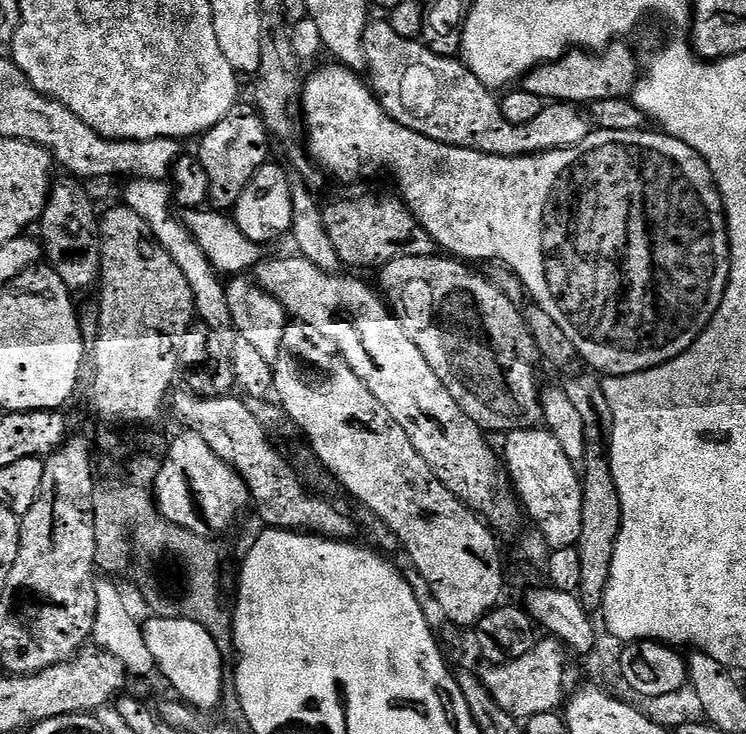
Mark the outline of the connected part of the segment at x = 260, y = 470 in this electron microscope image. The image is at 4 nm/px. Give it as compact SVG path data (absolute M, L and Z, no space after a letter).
M176 390L171 393L170 408L171 404L172 416L180 426L189 432L202 434L206 446L210 446L210 450L214 450L214 454L218 454L218 458L227 462L246 482L251 507L254 512L256 508L264 526L324 536L327 540L352 542L357 539L355 519L349 513L347 516L339 512L330 501L304 489L287 458L268 441L269 429L250 414L250 406L239 395L203 398L188 390Z

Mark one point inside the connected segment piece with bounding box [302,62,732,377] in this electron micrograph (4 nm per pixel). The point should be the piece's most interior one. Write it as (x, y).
(622, 239)

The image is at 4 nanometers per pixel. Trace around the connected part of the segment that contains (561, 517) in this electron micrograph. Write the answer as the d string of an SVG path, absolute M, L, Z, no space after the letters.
M543 426L523 428L503 437L502 463L527 519L546 538L549 549L574 548L582 534L582 486L577 465L566 458L562 445Z

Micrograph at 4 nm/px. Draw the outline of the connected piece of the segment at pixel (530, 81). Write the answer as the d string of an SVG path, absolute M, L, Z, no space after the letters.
M613 42L602 54L596 50L573 50L549 64L531 68L522 78L522 88L540 96L544 102L590 106L595 100L631 97L641 75L642 64L636 61L628 42Z

